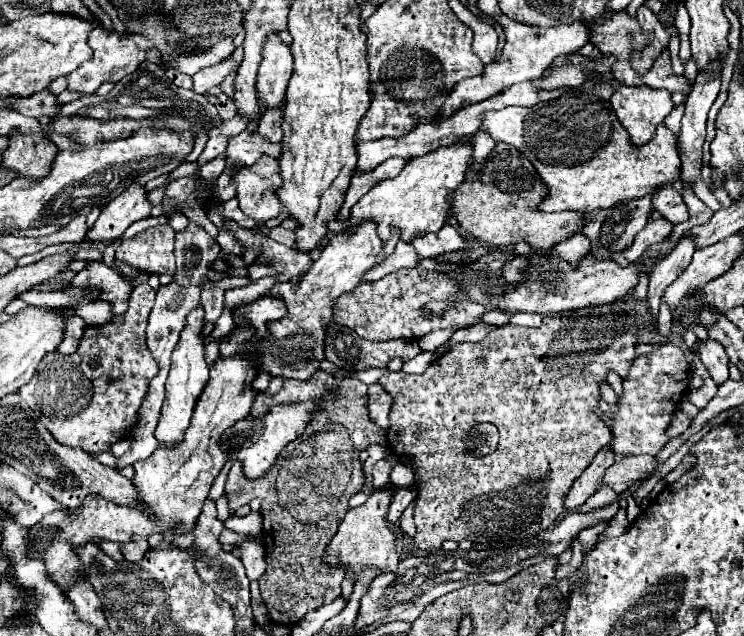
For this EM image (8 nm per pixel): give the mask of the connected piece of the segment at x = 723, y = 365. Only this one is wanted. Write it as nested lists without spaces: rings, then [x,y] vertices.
[[[708,340],[700,346],[700,360],[706,366],[710,378],[720,386],[728,380],[728,356],[722,348],[722,344],[718,344],[716,340]]]

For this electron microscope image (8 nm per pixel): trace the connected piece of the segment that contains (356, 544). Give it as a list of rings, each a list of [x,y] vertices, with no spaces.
[[[382,490],[374,492],[368,496],[368,502],[352,508],[346,518],[342,520],[338,534],[332,538],[332,542],[326,546],[326,554],[322,562],[326,566],[338,568],[342,566],[346,572],[350,572],[352,582],[360,578],[360,572],[364,568],[378,568],[380,572],[396,572],[398,568],[398,552],[396,552],[396,542],[394,542],[394,532],[388,528],[388,506],[390,506],[392,492]]]

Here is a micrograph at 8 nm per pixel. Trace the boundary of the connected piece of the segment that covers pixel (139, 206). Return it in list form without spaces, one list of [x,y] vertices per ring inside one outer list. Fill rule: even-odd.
[[[134,184],[122,196],[114,198],[106,204],[100,218],[94,222],[94,226],[86,232],[86,242],[110,242],[126,232],[126,228],[132,222],[138,222],[142,218],[150,216],[150,202],[148,192],[144,186]]]

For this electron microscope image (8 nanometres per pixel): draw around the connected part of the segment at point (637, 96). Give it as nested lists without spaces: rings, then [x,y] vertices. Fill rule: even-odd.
[[[620,86],[610,100],[620,124],[626,128],[630,142],[636,146],[652,140],[656,126],[672,112],[670,92],[638,86]]]

